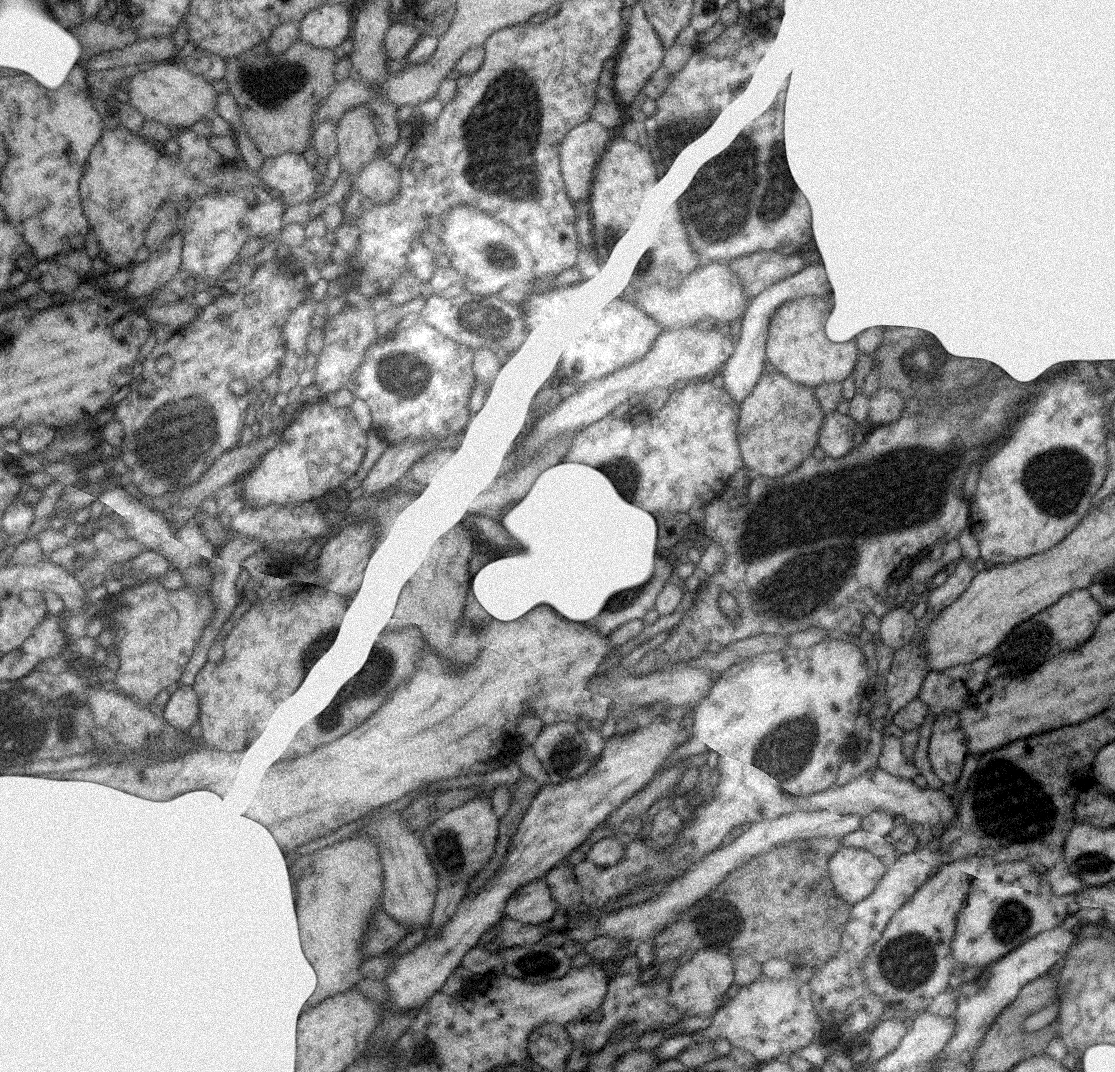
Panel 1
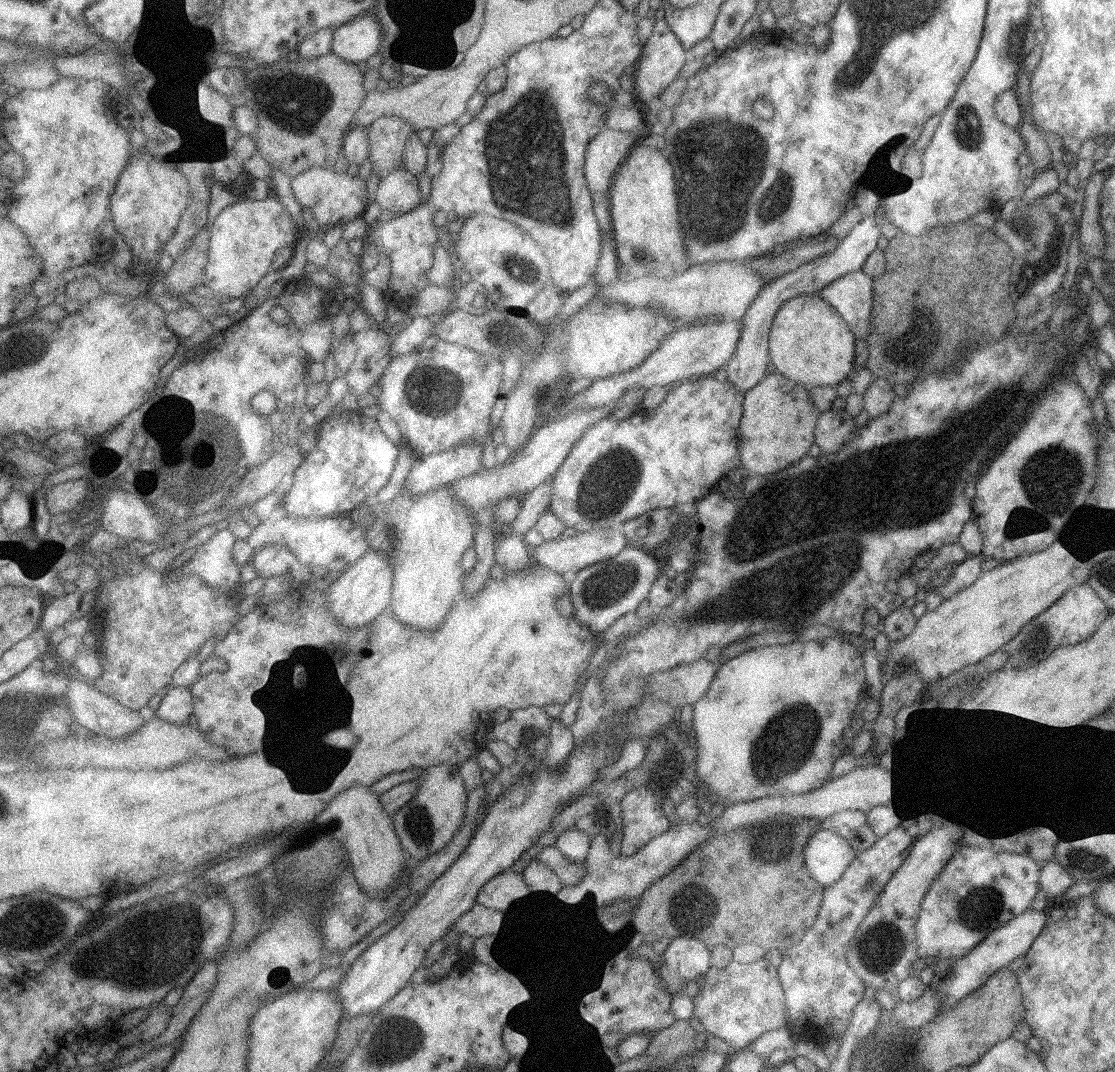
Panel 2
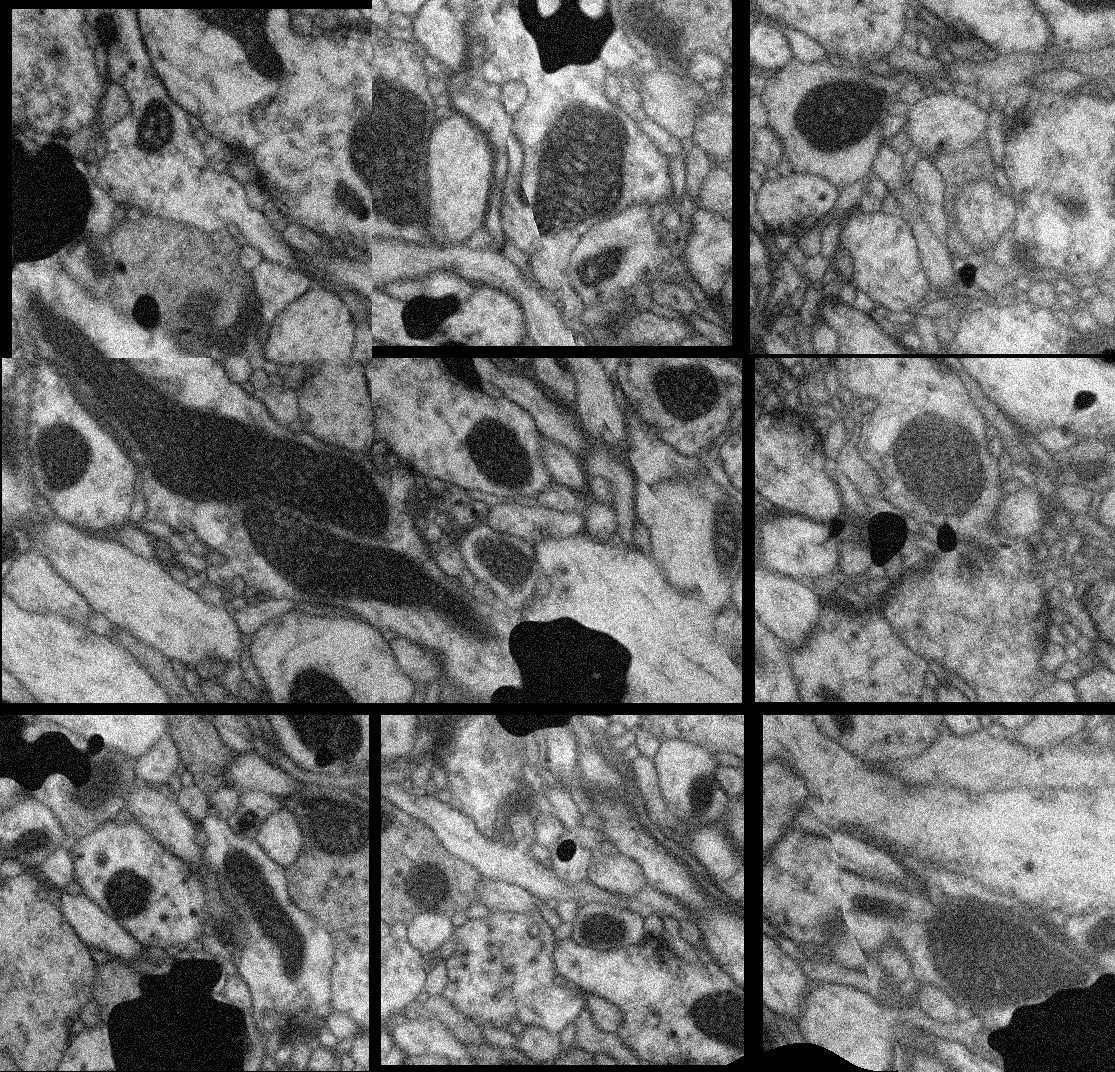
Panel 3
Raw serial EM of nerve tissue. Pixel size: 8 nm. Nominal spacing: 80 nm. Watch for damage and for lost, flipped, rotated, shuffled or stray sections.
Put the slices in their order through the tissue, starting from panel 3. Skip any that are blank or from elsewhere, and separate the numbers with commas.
3, 2, 1

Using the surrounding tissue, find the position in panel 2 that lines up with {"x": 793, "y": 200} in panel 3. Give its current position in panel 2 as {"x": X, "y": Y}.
{"x": 333, "y": 189}

